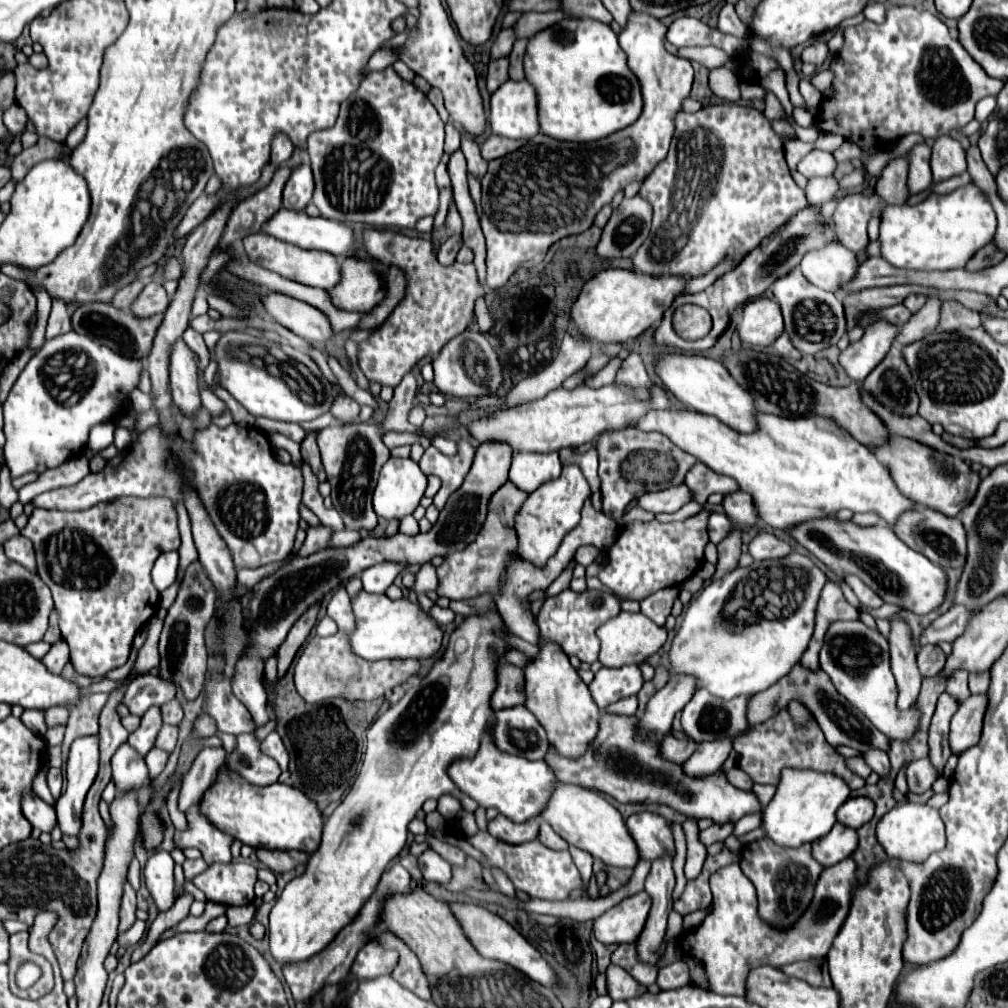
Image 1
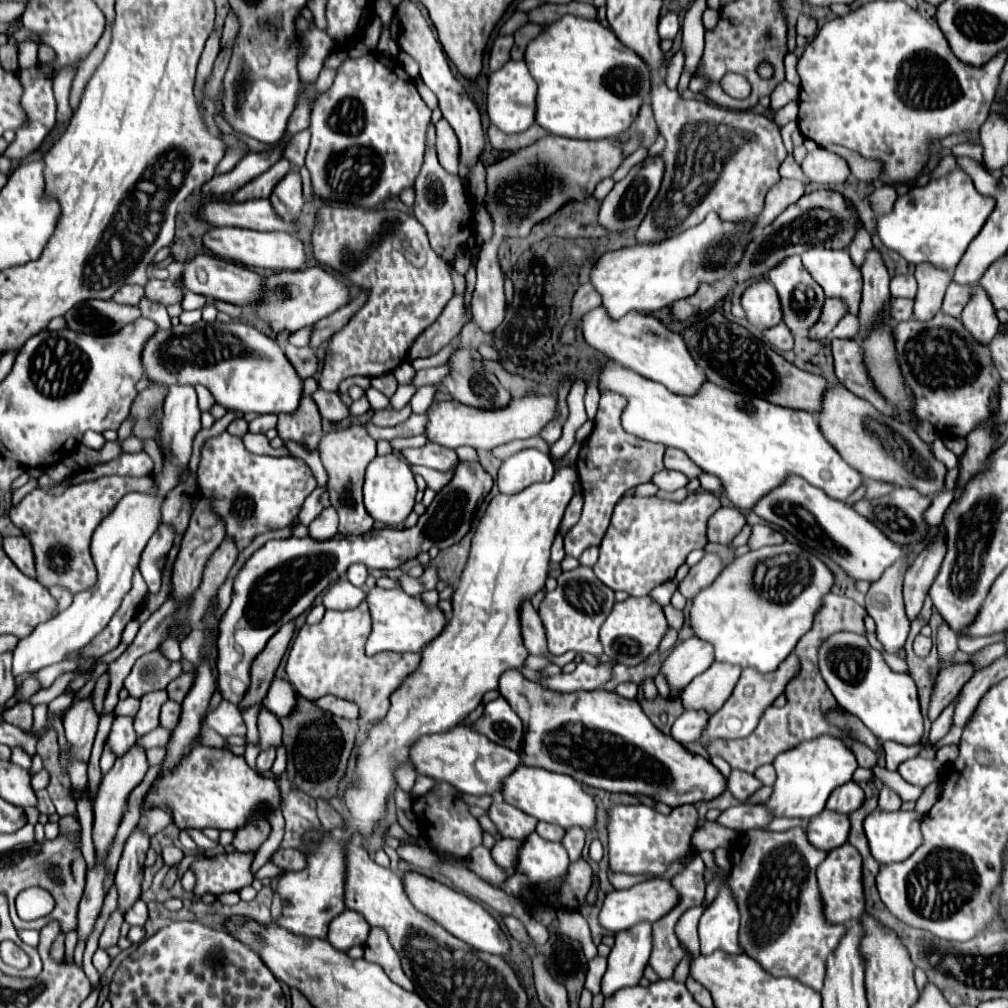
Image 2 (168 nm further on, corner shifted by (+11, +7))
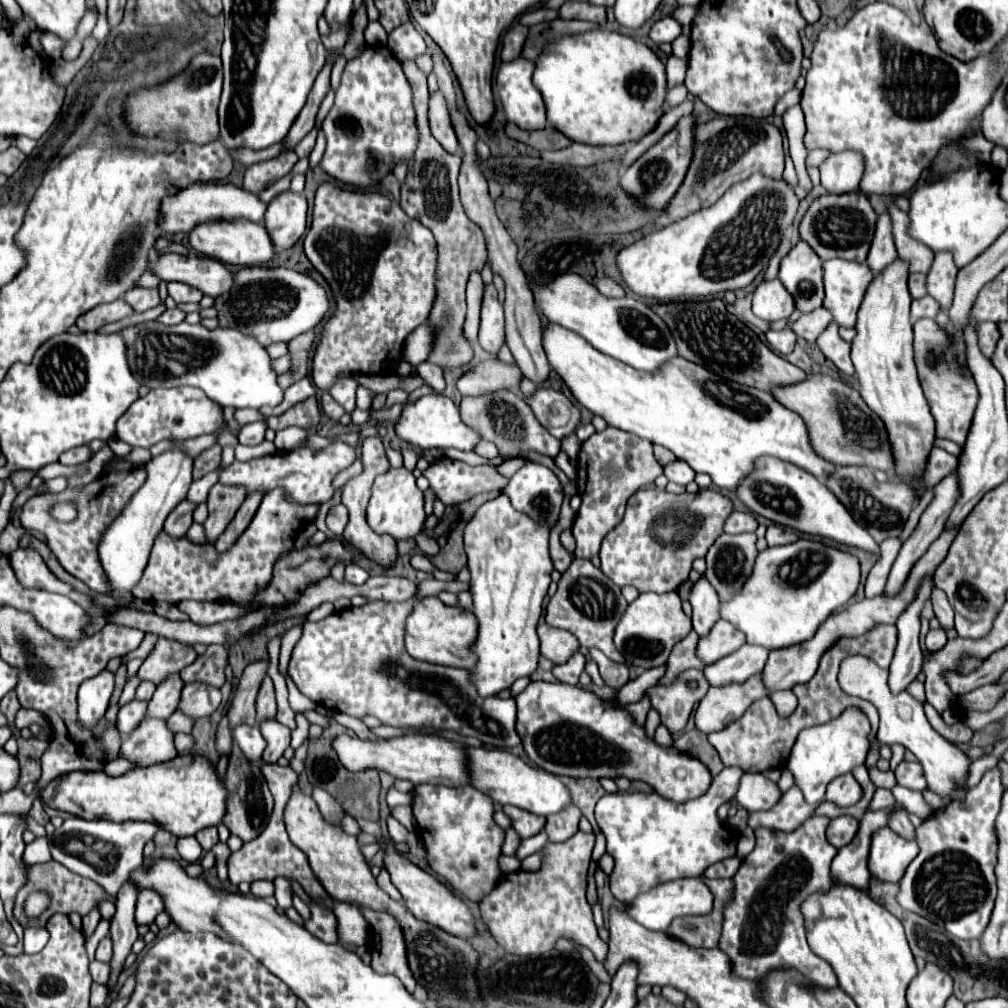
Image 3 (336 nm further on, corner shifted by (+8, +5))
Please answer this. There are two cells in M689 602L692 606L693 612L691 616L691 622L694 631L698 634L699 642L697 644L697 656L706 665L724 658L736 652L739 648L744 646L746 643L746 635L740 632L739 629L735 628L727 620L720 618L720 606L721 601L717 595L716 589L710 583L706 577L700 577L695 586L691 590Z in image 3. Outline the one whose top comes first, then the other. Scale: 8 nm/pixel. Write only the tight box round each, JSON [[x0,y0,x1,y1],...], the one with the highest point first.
[[689,577,721,637],[697,618,746,665]]

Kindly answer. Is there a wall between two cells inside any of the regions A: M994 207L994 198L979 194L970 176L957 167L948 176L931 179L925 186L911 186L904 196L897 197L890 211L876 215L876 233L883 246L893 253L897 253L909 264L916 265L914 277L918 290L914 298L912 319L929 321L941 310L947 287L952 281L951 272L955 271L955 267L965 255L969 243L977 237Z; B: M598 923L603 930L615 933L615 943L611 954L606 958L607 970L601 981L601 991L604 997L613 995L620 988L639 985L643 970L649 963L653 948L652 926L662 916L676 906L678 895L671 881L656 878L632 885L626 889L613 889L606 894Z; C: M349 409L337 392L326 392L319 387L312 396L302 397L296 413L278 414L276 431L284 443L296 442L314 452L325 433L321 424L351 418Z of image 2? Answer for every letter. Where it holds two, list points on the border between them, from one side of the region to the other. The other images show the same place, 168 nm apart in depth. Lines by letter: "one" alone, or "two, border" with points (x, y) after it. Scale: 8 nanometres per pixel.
A: two, border (916, 265), (921, 262), (932, 263), (950, 272)
B: two, border (652, 923), (647, 920), (641, 920), (615, 933)
C: two, border (310, 396), (317, 406), (323, 422)

